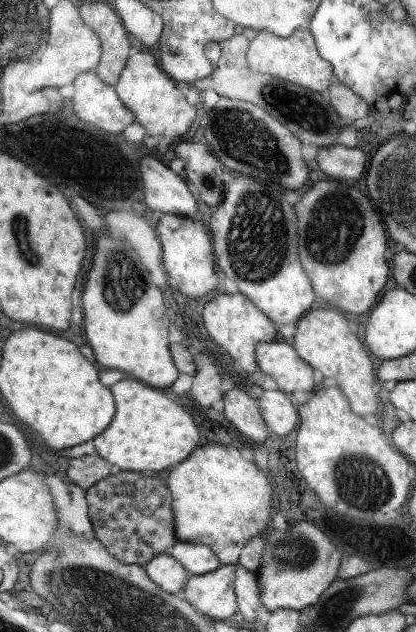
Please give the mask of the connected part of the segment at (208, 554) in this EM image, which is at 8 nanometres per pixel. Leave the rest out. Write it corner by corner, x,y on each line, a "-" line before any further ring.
179,541
173,545
171,556
192,575
204,575
220,567
216,553
211,546
190,541

